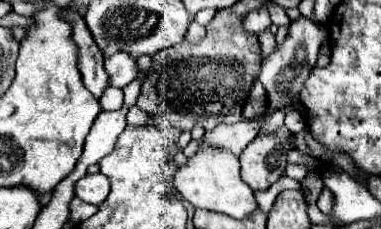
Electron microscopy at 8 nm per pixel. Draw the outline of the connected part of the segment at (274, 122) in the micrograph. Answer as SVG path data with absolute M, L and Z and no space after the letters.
M274 111L274 115L262 125L262 131L260 131L260 135L264 135L266 131L276 131L282 123L284 123L284 115L286 115L286 111Z

